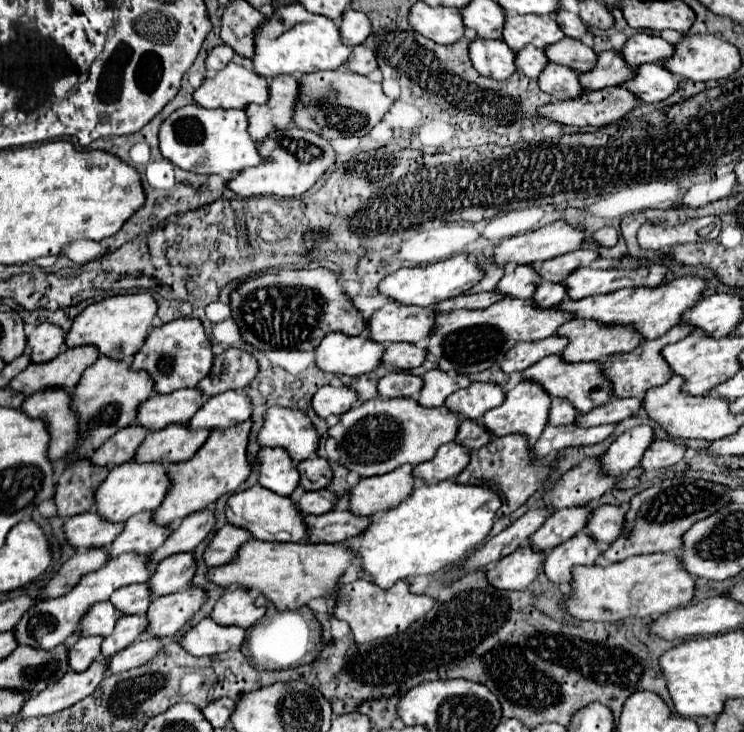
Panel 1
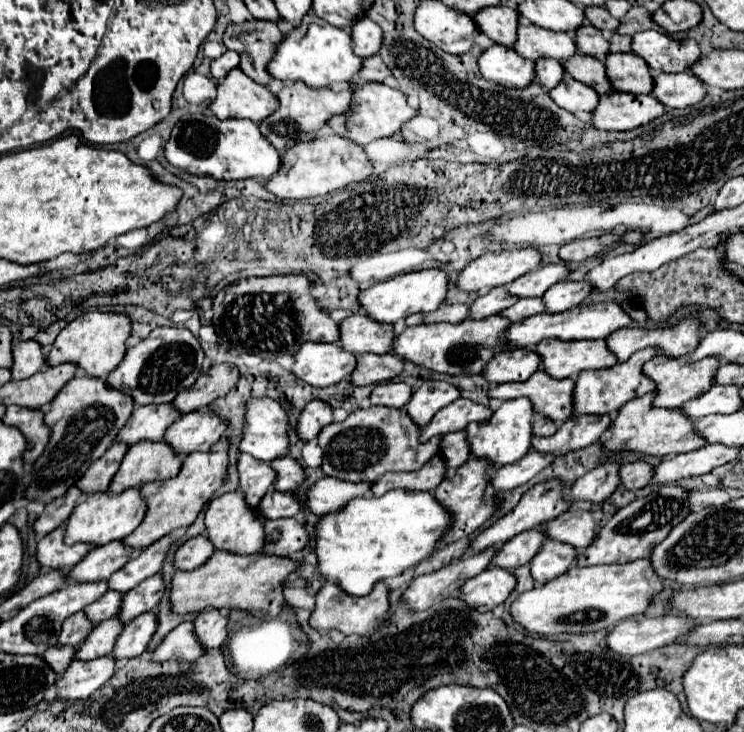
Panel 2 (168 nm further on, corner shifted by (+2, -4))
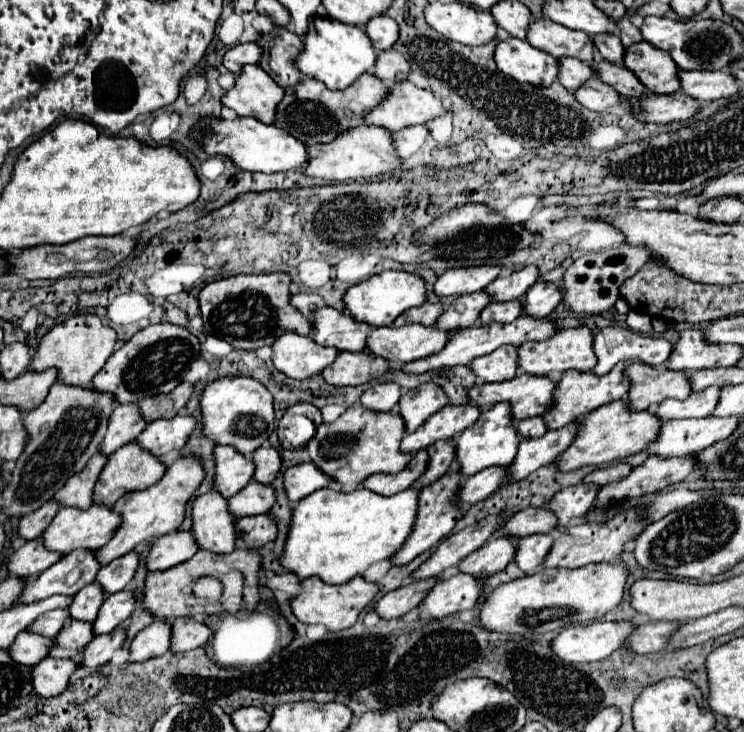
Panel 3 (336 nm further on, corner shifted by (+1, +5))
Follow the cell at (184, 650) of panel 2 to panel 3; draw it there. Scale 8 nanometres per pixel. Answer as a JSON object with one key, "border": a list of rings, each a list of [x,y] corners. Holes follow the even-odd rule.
{"border":[[[155,620],[135,636],[129,648],[131,652],[129,662],[145,662],[149,658],[169,652],[171,638],[173,638],[173,626],[167,620]]]}

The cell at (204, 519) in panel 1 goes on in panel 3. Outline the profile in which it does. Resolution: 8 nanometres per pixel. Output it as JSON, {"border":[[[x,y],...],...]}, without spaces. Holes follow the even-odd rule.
{"border":[[[129,552],[113,562],[109,562],[107,566],[103,566],[97,574],[97,582],[103,586],[105,594],[115,594],[119,590],[123,590],[135,576],[139,568],[139,554],[137,552]]]}

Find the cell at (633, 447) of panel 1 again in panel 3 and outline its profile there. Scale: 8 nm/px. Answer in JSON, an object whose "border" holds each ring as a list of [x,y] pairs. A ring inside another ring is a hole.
{"border":[[[585,482],[559,490],[551,500],[551,510],[559,520],[559,528],[565,528],[573,516],[585,516],[597,498],[597,492],[599,486]]]}

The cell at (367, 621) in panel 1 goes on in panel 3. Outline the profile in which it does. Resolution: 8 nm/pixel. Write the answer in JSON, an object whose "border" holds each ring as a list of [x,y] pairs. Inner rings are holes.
{"border":[[[363,576],[347,582],[347,586],[327,586],[321,578],[305,578],[303,592],[291,600],[293,614],[305,624],[323,624],[331,632],[345,630],[355,624],[361,610],[377,596],[379,586],[367,582]]]}

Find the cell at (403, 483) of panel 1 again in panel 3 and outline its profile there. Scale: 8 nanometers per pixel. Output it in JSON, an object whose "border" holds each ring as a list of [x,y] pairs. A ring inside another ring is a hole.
{"border":[[[313,462],[293,466],[285,472],[285,490],[291,502],[299,502],[321,488],[329,488],[331,482],[333,478],[319,472],[319,468]]]}

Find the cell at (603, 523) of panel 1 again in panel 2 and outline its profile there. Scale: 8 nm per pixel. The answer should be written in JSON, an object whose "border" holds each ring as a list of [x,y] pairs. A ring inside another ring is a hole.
{"border":[[[572,507],[572,509],[564,511],[562,515],[550,519],[550,523],[544,523],[544,527],[546,527],[548,539],[568,543],[576,551],[582,551],[598,535],[600,523],[594,521],[590,511],[582,511],[578,507]]]}

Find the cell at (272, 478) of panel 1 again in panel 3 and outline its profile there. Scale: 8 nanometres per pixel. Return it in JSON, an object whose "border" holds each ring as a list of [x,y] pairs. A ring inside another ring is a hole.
{"border":[[[217,446],[215,458],[217,458],[215,488],[225,498],[235,496],[253,480],[255,462],[249,456],[235,450],[233,446]]]}

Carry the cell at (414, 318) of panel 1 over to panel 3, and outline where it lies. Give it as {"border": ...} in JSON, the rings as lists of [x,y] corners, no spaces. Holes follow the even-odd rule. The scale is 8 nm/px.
{"border":[[[331,306],[313,312],[313,322],[313,340],[321,346],[335,346],[339,352],[363,352],[367,346],[367,334],[373,330],[373,326],[357,322],[349,312]]]}

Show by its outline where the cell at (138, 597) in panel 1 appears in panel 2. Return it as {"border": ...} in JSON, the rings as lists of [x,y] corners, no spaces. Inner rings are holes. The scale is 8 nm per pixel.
{"border":[[[106,591],[100,599],[96,599],[90,605],[86,605],[86,609],[84,609],[86,619],[90,619],[94,625],[104,621],[104,619],[112,619],[118,613],[120,603],[122,603],[122,593]]]}

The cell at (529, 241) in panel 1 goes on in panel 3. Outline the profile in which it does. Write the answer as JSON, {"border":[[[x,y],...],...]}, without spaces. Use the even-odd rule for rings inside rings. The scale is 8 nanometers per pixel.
{"border":[[[483,264],[483,266],[469,266],[469,268],[451,268],[441,274],[435,282],[437,296],[461,296],[469,292],[485,290],[495,278],[499,278],[503,266],[499,264]]]}

